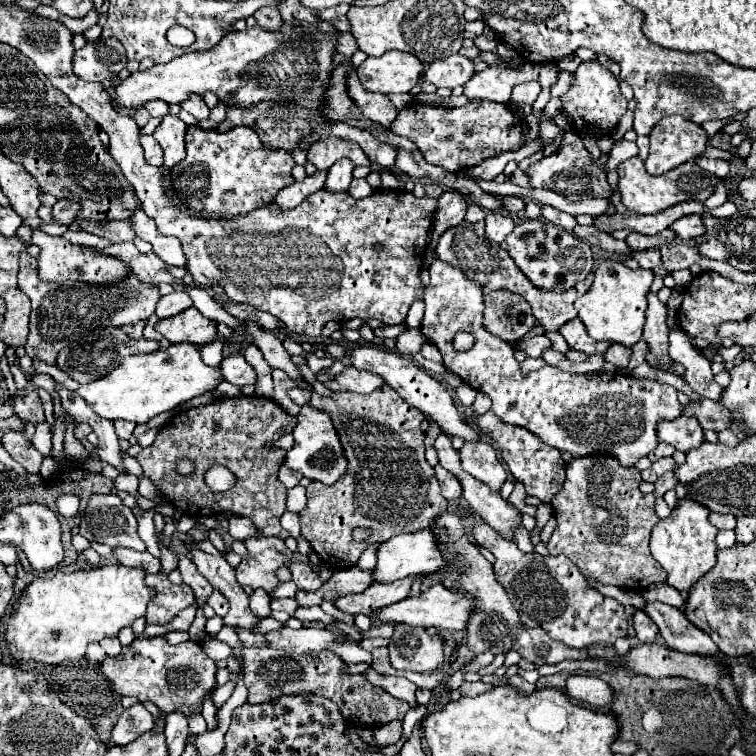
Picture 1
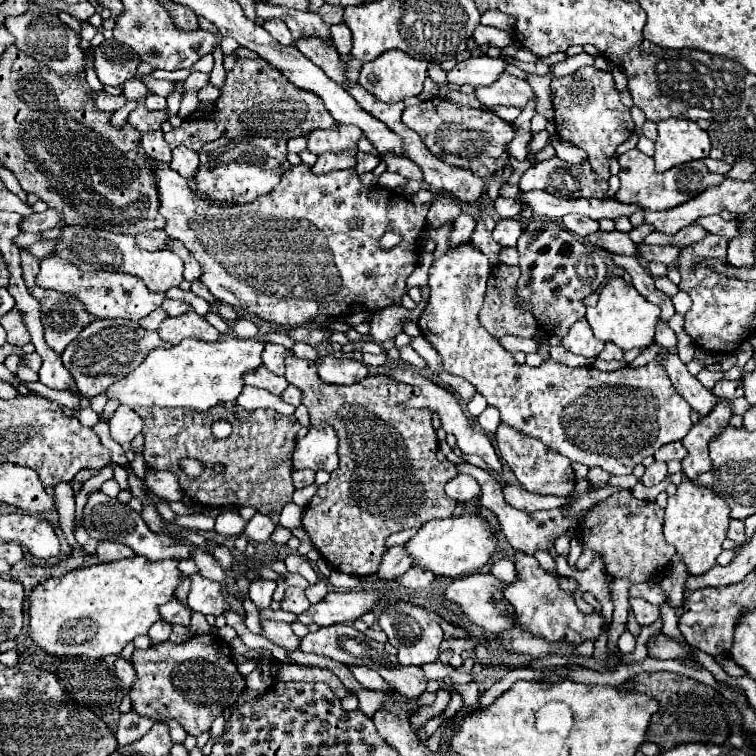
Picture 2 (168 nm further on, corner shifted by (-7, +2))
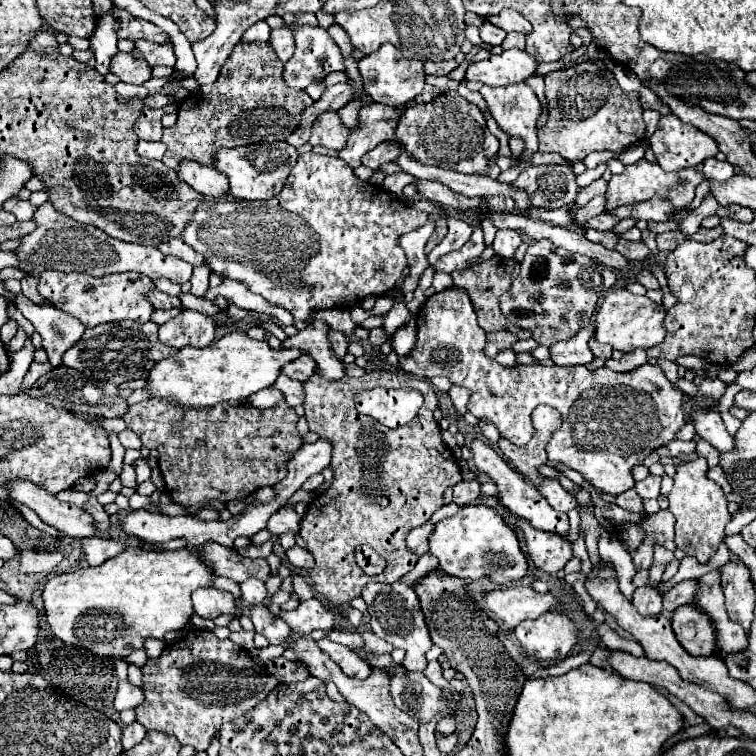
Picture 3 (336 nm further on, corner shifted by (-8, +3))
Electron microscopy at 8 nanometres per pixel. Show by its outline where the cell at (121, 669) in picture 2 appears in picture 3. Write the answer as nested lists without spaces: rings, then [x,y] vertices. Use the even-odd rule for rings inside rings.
[[[121,681],[117,695],[115,695],[115,709],[125,711],[125,709],[135,709],[143,703],[143,691],[135,689],[129,681]]]

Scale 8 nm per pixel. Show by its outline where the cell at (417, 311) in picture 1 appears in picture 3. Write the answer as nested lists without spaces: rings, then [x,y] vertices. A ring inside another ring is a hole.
[[[449,217],[447,219],[447,227],[449,227],[449,233],[445,235],[445,239],[429,253],[429,263],[433,265],[441,255],[445,255],[445,253],[449,253],[449,251],[455,251],[455,249],[461,249],[467,241],[469,241],[469,237],[471,237],[471,233],[473,233],[473,227],[467,223],[467,221],[463,221],[463,219],[453,219],[453,217]]]

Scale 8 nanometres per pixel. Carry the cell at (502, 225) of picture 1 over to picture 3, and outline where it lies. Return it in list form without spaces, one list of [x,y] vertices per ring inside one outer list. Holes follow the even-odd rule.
[[[513,229],[497,231],[497,237],[493,241],[493,249],[499,257],[513,257],[519,245],[521,245],[521,235],[513,233]]]

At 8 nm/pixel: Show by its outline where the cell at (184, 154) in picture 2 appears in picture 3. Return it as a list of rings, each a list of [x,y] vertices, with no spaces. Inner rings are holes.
[[[187,161],[187,163],[181,163],[181,169],[177,175],[185,183],[189,183],[197,193],[201,193],[205,199],[219,199],[229,193],[227,177],[213,167]]]

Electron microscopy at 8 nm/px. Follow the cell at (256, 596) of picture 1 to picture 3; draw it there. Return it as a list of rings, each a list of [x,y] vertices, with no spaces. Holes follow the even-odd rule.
[[[249,579],[249,581],[243,581],[241,583],[241,599],[245,603],[259,605],[259,603],[263,603],[265,595],[267,595],[267,589],[265,589],[265,583],[263,581]]]

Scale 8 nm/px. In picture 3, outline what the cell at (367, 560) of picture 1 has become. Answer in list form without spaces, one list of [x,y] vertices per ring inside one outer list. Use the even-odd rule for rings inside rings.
[[[450,503],[449,505],[442,506],[435,513],[434,517],[430,519],[433,524],[438,523],[441,519],[451,517],[457,513],[459,506],[455,503]]]

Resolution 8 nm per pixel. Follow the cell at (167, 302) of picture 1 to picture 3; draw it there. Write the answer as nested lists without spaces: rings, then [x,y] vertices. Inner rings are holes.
[[[153,289],[153,291],[147,295],[147,299],[151,301],[151,305],[153,305],[155,309],[173,309],[173,307],[179,307],[179,305],[181,305],[179,297],[161,293],[161,291],[157,291],[157,289]]]

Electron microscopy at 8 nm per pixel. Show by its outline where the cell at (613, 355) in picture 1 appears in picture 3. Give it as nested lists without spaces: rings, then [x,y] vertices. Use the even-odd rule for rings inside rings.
[[[593,339],[593,341],[589,341],[589,347],[593,351],[593,357],[605,357],[605,359],[612,357],[613,348],[610,345],[601,345]]]

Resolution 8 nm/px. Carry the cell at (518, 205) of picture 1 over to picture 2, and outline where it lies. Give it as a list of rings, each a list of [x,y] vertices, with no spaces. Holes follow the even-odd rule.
[[[498,196],[496,202],[494,202],[494,208],[496,208],[496,214],[500,218],[516,218],[522,212],[522,204],[520,204],[518,198],[502,198],[502,196]]]

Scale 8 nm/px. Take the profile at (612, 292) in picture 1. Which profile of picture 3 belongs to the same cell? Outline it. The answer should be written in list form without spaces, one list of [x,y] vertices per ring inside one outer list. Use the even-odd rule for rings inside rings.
[[[613,289],[601,303],[597,317],[595,317],[595,339],[599,343],[609,343],[613,349],[619,349],[623,353],[629,353],[637,347],[641,349],[649,349],[659,345],[665,339],[665,327],[663,327],[663,319],[665,319],[667,311],[663,305],[653,303],[649,297],[639,297],[629,293],[627,289]]]

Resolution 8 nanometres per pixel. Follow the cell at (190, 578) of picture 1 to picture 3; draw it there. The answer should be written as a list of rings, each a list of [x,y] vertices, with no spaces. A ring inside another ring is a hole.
[[[197,589],[191,597],[195,613],[203,619],[215,619],[224,614],[235,615],[236,605],[231,593],[219,589]]]

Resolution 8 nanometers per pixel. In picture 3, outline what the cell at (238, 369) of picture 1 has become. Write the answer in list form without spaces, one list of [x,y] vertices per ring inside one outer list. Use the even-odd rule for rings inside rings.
[[[281,375],[281,377],[275,381],[273,387],[277,387],[277,389],[285,395],[285,401],[287,401],[291,407],[301,405],[303,399],[305,399],[303,385],[301,385],[299,381],[295,381],[295,379],[289,379],[287,375]]]

